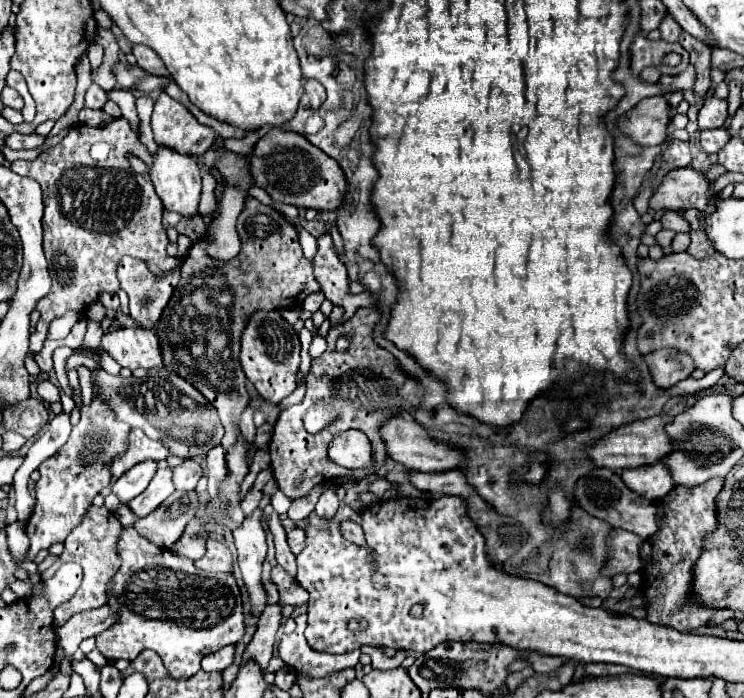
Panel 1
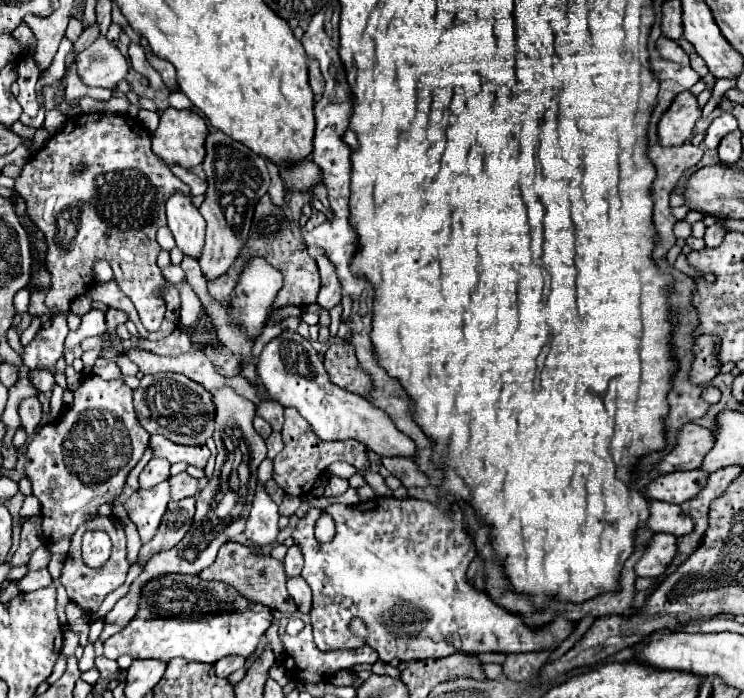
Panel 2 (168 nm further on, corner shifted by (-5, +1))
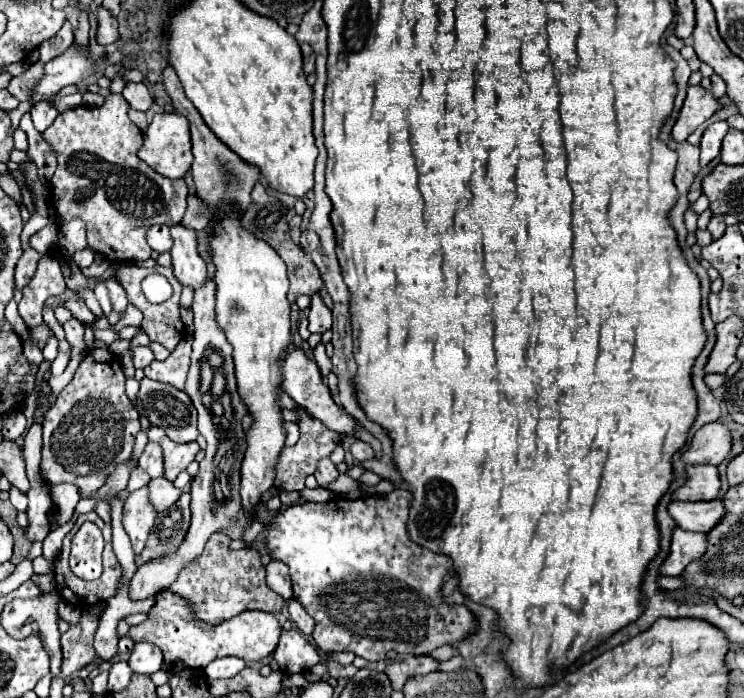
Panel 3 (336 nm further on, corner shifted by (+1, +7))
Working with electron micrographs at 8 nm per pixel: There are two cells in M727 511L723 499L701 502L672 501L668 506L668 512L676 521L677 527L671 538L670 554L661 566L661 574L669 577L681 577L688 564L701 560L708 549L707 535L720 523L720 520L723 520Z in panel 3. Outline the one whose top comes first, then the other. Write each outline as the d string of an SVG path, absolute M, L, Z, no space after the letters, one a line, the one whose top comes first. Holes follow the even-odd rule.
M723 499L701 502L672 501L668 506L668 512L676 521L677 527L707 535L723 520L727 511Z
M676 527L671 538L670 554L661 566L661 574L669 577L681 577L688 564L701 560L707 549L707 534Z

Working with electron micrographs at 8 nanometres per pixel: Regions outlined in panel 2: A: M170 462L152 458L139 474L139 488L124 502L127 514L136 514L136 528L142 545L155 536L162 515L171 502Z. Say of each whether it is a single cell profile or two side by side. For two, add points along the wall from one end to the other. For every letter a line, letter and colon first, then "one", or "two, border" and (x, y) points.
A: two, border (168, 479), (158, 482), (149, 489), (140, 490)

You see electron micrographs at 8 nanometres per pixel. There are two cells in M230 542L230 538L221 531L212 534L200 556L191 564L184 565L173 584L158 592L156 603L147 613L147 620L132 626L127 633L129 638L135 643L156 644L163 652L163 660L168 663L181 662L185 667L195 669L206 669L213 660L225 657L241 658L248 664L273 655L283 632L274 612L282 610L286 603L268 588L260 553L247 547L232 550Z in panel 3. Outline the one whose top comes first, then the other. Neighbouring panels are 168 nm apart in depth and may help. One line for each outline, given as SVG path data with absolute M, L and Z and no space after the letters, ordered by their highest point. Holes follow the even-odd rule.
M221 531L212 534L204 550L191 564L184 565L176 581L168 586L172 595L180 596L192 607L193 617L201 623L217 626L247 611L274 613L283 609L284 599L268 588L261 555L252 548L232 550L230 538Z
M168 589L158 592L156 603L147 613L147 620L132 626L127 633L133 642L151 642L163 652L163 660L168 663L181 662L187 668L206 669L213 660L236 657L248 663L260 662L273 655L278 647L282 625L274 613L247 611L234 616L217 626L199 622L193 617L192 607L180 596L172 595Z

